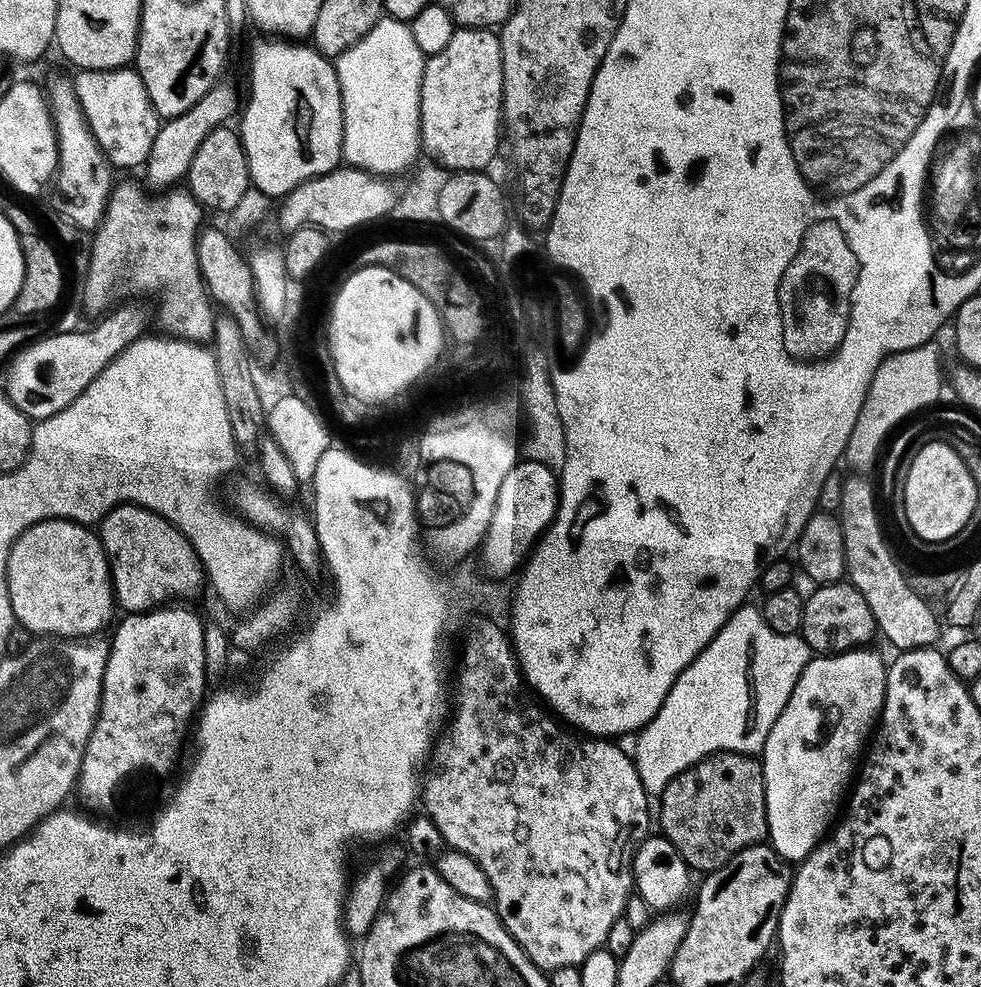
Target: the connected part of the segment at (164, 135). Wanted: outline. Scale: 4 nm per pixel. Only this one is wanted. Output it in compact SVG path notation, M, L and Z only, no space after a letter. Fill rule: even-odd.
M217 82L210 91L202 96L186 113L167 119L151 146L151 154L145 163L144 171L148 174L148 182L154 190L166 190L177 185L188 173L190 162L197 153L198 146L210 130L223 127L237 115L240 108L240 97L230 84Z

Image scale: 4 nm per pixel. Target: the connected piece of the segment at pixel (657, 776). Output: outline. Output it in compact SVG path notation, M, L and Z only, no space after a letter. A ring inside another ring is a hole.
M748 607L737 608L722 630L718 630L716 637L704 647L702 654L698 654L698 658L694 658L694 662L682 670L656 717L644 725L635 737L636 769L648 793L663 792L668 781L713 752L763 753L764 743L778 714L782 714L802 670L813 659L814 653L801 636L787 636L770 630L763 615L758 614L757 609L755 612Z

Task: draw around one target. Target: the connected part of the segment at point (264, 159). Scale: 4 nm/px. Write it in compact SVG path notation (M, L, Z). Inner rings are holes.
M268 39L272 40L258 41L248 56L248 101L243 101L238 131L248 159L249 181L262 195L283 198L293 192L296 185L341 167L344 111L336 66L329 57L304 42Z

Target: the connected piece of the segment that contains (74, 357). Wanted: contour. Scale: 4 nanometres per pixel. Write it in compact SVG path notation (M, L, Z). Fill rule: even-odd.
M124 302L113 307L89 332L57 331L56 336L44 336L33 339L27 346L19 349L11 361L8 372L8 396L33 421L45 420L58 410L66 410L102 370L122 350L126 350L149 331L148 323L153 323L154 312L144 302ZM124 304L124 305L122 305ZM12 368L12 369L11 369Z

